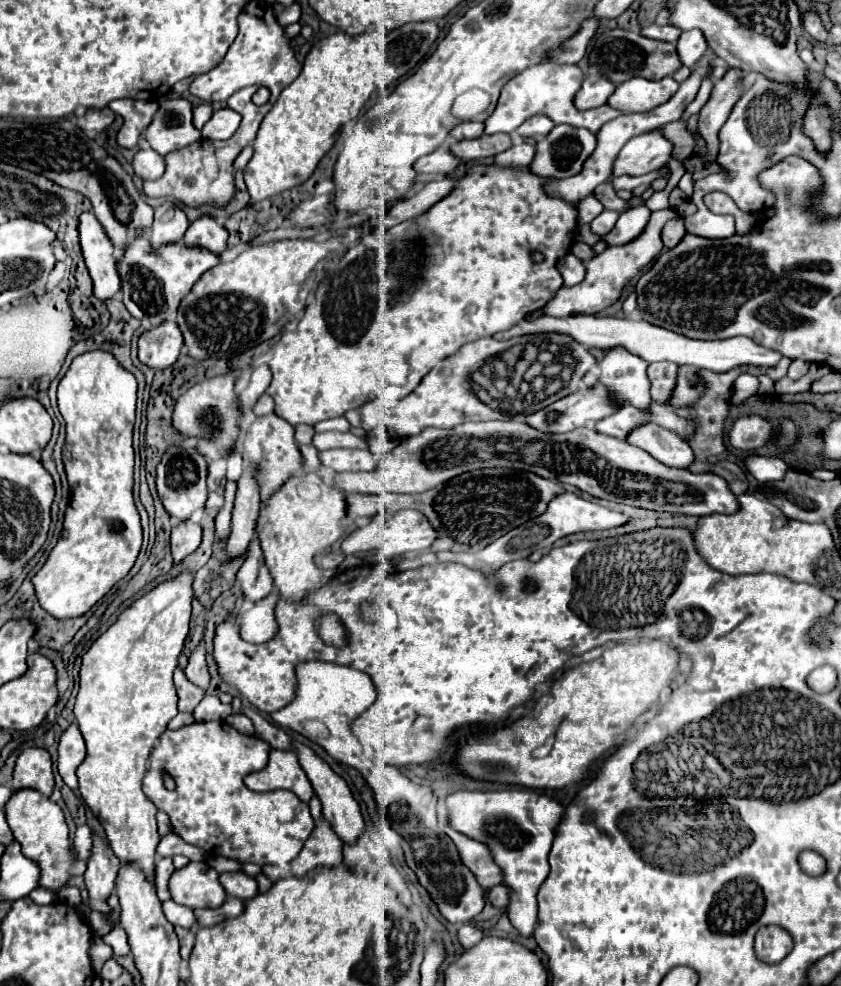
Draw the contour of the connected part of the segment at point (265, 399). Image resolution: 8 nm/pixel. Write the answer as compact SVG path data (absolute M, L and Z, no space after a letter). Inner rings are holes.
M262 395L262 397L258 397L258 401L254 403L254 415L256 417L262 417L262 415L266 415L266 413L272 413L274 411L274 401L272 401L272 397L270 395Z

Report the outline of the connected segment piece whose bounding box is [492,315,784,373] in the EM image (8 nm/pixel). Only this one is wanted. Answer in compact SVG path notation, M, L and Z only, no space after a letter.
M571 315L568 317L538 317L538 319L524 319L510 327L508 331L492 335L494 339L512 339L518 335L532 335L532 333L560 333L570 335L584 347L596 347L596 349L612 349L612 347L624 347L630 353L642 357L648 363L656 361L670 361L676 365L694 365L698 369L708 369L714 373L726 373L740 365L754 365L754 367L776 367L778 361L784 357L778 351L772 351L768 347L762 347L754 343L748 337L732 337L732 339L720 339L720 341L698 341L688 339L684 335L678 335L674 331L668 331L664 327L656 327L644 319L632 321L632 319L618 319L601 315Z

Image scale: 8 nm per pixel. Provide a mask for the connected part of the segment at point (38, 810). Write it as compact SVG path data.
M18 789L10 795L8 803L4 805L4 811L6 811L6 821L14 833L14 839L22 845L22 853L38 861L42 869L42 877L40 877L42 887L50 891L58 891L72 875L84 875L86 863L78 861L76 853L70 851L64 813L54 801L50 801L36 789Z

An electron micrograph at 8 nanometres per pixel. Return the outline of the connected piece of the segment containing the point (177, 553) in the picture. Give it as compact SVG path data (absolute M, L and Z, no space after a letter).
M182 521L172 529L172 557L174 563L180 563L184 557L194 553L202 541L200 525L192 521Z

